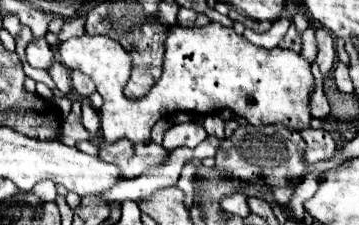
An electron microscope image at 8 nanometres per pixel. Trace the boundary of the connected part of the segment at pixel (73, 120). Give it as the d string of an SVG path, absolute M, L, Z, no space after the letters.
M73 101L71 105L71 113L67 115L67 119L61 123L61 143L65 145L75 145L75 139L89 139L89 133L85 131L85 127L81 125L81 103Z

